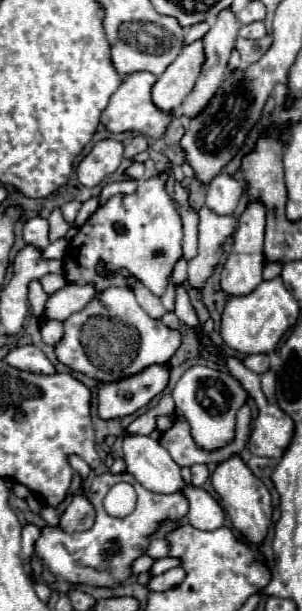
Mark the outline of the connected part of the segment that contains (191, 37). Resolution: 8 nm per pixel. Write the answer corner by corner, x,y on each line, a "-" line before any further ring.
202,21
202,23
196,23
196,25
190,25
186,29
186,37
184,37
184,43
188,45
190,41
196,41
196,39
202,39
206,35
206,31
210,29
210,21

